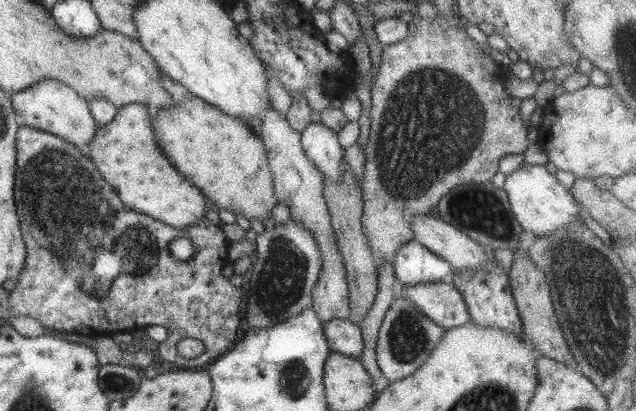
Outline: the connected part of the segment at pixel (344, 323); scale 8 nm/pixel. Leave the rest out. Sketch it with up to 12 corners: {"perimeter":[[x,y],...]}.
{"perimeter":[[343,318],[321,324],[330,352],[357,359],[360,326]]}

